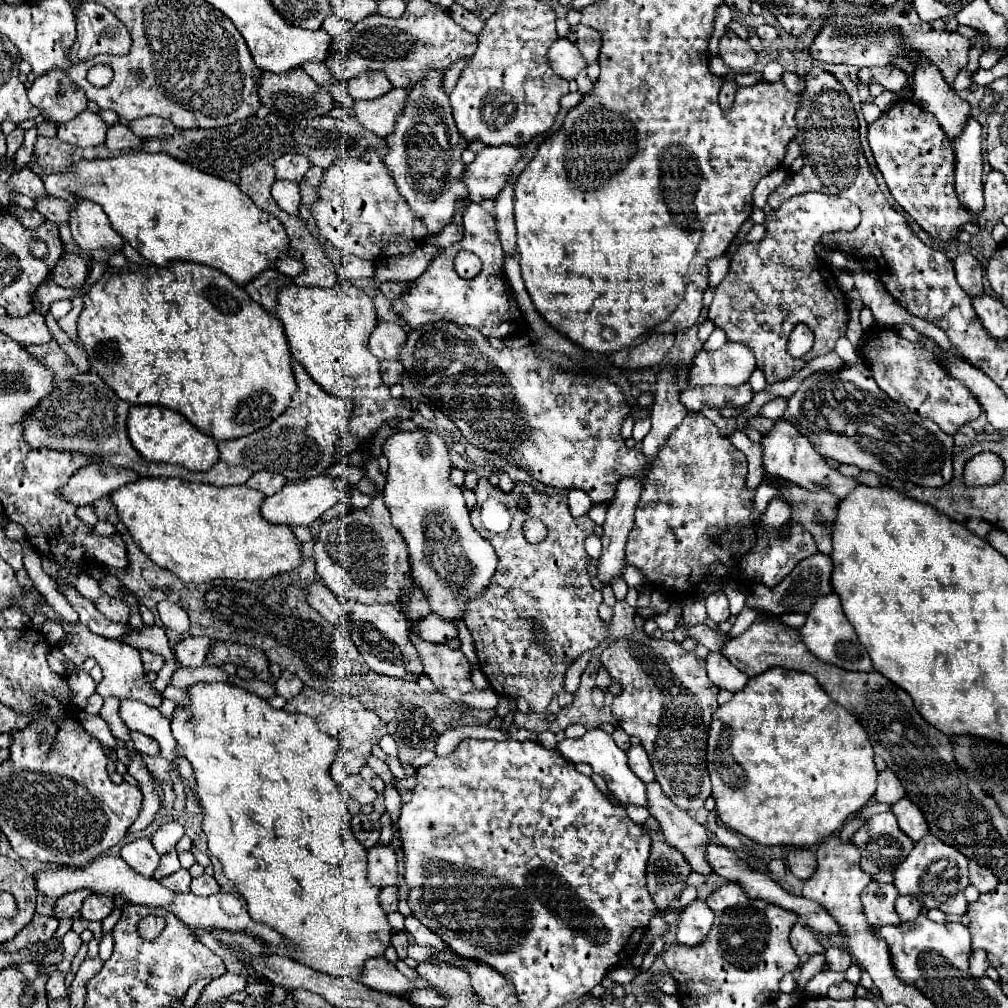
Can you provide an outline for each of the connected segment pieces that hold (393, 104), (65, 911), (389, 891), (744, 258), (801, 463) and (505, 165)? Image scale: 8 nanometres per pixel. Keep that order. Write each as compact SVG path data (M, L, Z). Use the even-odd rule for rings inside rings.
M393 88L391 94L385 94L383 98L377 98L375 102L355 102L353 112L357 120L367 126L367 130L373 130L377 136L387 138L393 134L397 116L403 114L407 104L407 90Z
M75 890L71 894L65 894L63 898L57 900L55 904L55 910L53 910L53 916L55 918L73 918L73 914L77 914L81 910L81 904L87 896L91 896L93 890Z
M387 886L379 894L379 902L387 914L397 912L397 886Z
M819 192L799 194L765 218L767 234L761 242L741 244L733 254L729 274L715 288L707 318L727 334L729 342L749 346L767 384L791 378L813 358L833 352L837 338L845 336L849 324L847 298L839 290L835 274L815 254L815 246L827 232L855 230L859 218L859 208L847 198ZM797 324L807 324L815 334L815 348L801 360L787 352L789 334Z
M777 420L773 430L769 434L763 436L761 440L761 446L763 446L763 464L765 464L765 470L769 476L775 476L775 478L785 478L789 482L795 482L797 486L805 488L805 490L811 490L811 492L819 492L819 490L827 490L831 494L835 494L839 500L847 498L847 494L851 490L855 490L859 484L865 484L865 486L871 486L871 488L879 488L879 486L885 486L883 480L873 474L873 472L859 472L857 476L853 478L845 478L839 474L837 468L831 468L827 464L827 460L811 446L811 442L807 442L807 438L803 438L797 428L787 422L787 420Z
M487 146L483 152L479 152L475 162L467 166L463 176L471 202L479 204L485 198L495 198L515 172L521 156L523 148L513 146Z

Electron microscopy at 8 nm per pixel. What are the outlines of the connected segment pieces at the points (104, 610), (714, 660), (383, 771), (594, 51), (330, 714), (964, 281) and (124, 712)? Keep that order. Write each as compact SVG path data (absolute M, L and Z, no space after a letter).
M101 596L101 598L93 600L93 604L95 604L97 612L101 612L111 622L127 622L129 620L129 606L119 598Z
M711 652L705 662L707 662L707 674L717 688L723 688L729 692L739 692L745 688L749 680L747 674L743 674L737 666L733 666L723 654Z
M371 756L371 758L369 758L369 766L375 770L375 774L377 774L385 784L391 784L393 788L397 788L397 780L395 780L395 776L391 774L389 766L387 766L383 760L379 760L379 758Z
M579 24L577 26L577 48L581 50L581 54L587 62L597 60L599 50L601 50L601 34L597 30L593 30L591 26Z
M305 686L295 698L287 700L287 704L283 708L285 708L285 712L291 712L291 714L299 712L299 714L313 718L321 732L325 732L327 736L331 736L339 742L337 756L329 770L335 784L343 782L345 776L349 776L349 774L357 774L361 770L361 766L367 764L371 748L375 744L379 744L379 740L387 734L387 724L373 710L373 704L369 704L369 698L365 704L359 698L353 698L349 694L331 694L331 692L323 692L323 690Z
M969 252L959 254L955 258L953 266L957 272L957 282L972 299L980 294L985 294L983 270L981 270L981 264L977 262L977 258L973 254L969 254Z
M125 698L119 704L119 716L129 730L155 738L161 746L161 756L175 766L175 758L179 750L171 734L171 722L165 720L159 710L151 710L151 706L143 706L143 702Z

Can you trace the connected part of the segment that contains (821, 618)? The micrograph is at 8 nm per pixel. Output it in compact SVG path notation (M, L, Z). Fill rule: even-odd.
M835 592L817 599L817 602L811 608L811 612L807 614L807 624L799 632L801 632L807 648L819 660L835 664L835 666L839 666L843 670L859 670L859 672L871 672L873 670L873 662L871 662L865 646L859 642L853 626L845 618L839 596Z

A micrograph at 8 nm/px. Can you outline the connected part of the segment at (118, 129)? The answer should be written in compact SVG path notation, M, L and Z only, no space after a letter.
M115 124L115 126L111 126L109 132L107 132L107 142L105 142L105 146L115 152L115 150L139 148L141 142L143 142L143 140L139 140L127 126Z

